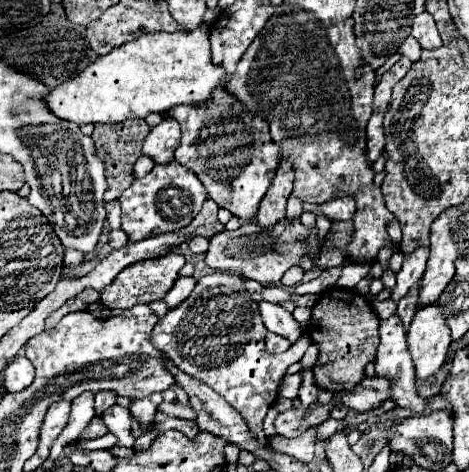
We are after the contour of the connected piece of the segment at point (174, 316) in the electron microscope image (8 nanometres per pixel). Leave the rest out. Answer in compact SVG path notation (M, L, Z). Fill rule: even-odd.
M232 273L204 275L192 295L170 309L154 327L152 343L172 363L192 375L194 379L212 385L248 423L256 433L258 443L266 443L262 421L270 405L278 397L280 379L292 363L298 363L311 344L308 334L303 335L282 355L270 355L264 349L266 327L258 313L258 303L244 291L242 279Z

